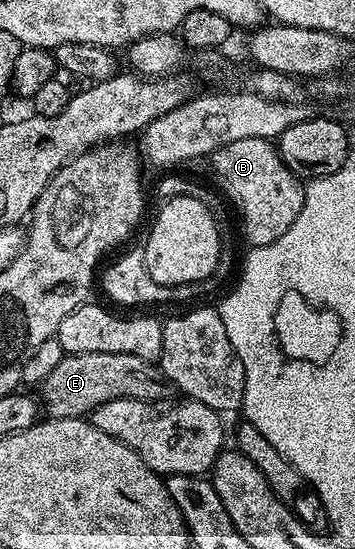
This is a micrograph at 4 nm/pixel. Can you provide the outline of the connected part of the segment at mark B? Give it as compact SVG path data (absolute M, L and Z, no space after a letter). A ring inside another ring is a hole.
M239 139L237 143L228 143L228 147L220 147L212 154L213 161L214 173L222 184L221 192L242 216L247 246L272 243L296 223L296 215L304 207L306 190L300 178L284 163L273 140Z

